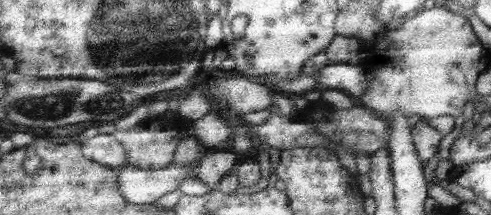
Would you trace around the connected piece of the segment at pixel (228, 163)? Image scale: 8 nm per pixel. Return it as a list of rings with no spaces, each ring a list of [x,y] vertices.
[[[216,150],[216,152],[210,152],[204,160],[198,162],[198,166],[194,168],[194,174],[204,182],[208,184],[212,190],[216,190],[218,182],[222,178],[226,178],[226,174],[234,172],[238,166],[238,160],[236,160],[236,154],[232,152],[226,152],[226,150]]]

